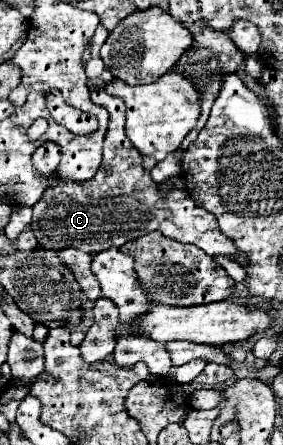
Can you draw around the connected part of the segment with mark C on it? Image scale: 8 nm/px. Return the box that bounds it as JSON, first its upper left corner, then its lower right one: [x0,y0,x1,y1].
[30,92,234,258]

